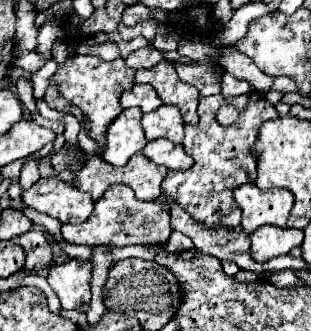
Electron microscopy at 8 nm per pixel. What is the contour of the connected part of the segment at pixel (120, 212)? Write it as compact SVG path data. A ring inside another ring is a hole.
M112 185L102 199L96 201L92 215L88 221L82 225L62 225L62 235L68 243L78 243L78 245L146 245L146 243L156 243L164 245L172 233L170 227L170 211L164 209L162 203L152 201L140 201L136 199L134 191L124 185Z

